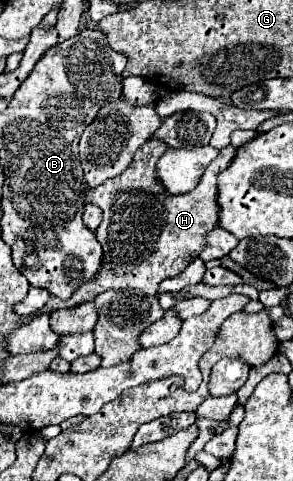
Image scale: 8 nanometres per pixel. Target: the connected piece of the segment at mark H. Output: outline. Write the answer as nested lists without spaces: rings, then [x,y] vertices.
[[[149,139],[139,147],[127,171],[119,177],[111,177],[99,187],[87,193],[89,203],[101,207],[103,221],[95,231],[97,241],[103,245],[103,267],[99,275],[79,287],[69,301],[51,297],[47,305],[39,311],[51,313],[63,307],[75,307],[83,301],[93,301],[99,293],[107,289],[141,289],[147,295],[157,295],[161,281],[177,277],[185,267],[199,257],[203,251],[207,235],[219,223],[217,205],[217,177],[225,171],[235,155],[235,147],[227,145],[221,149],[219,157],[210,163],[195,189],[186,195],[169,197],[161,183],[157,183],[155,163],[163,155],[167,145],[159,139]]]

